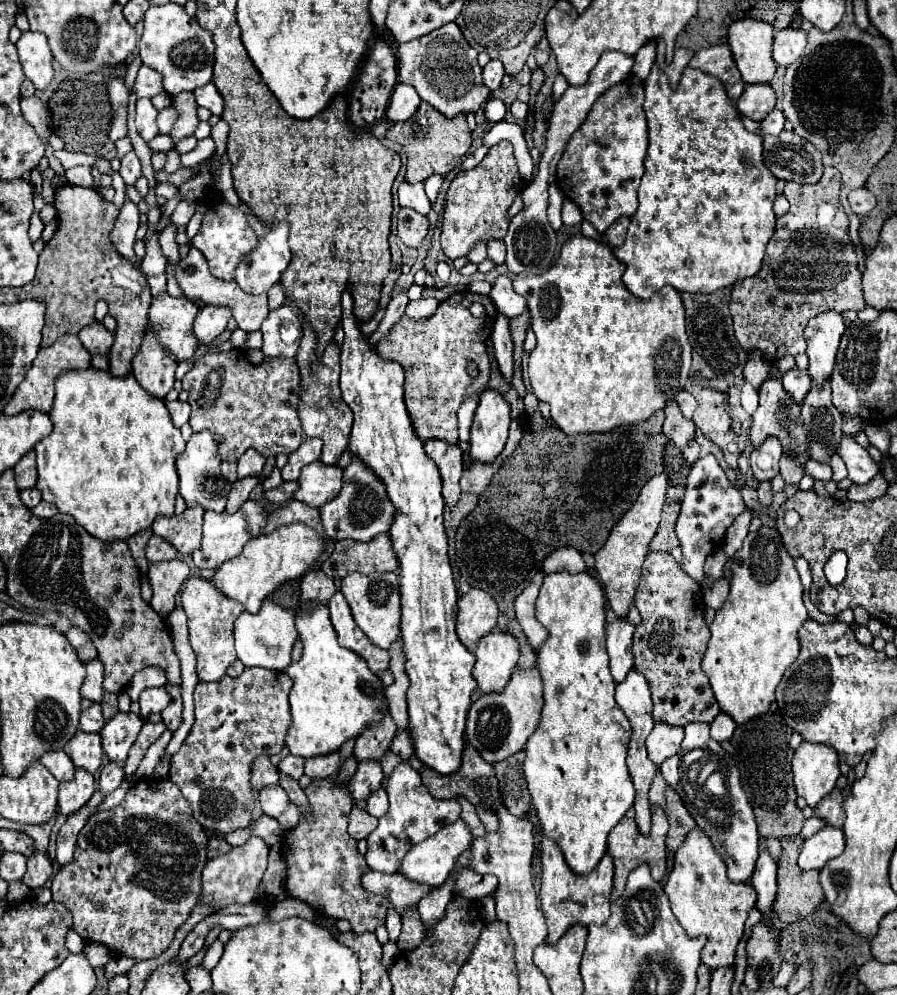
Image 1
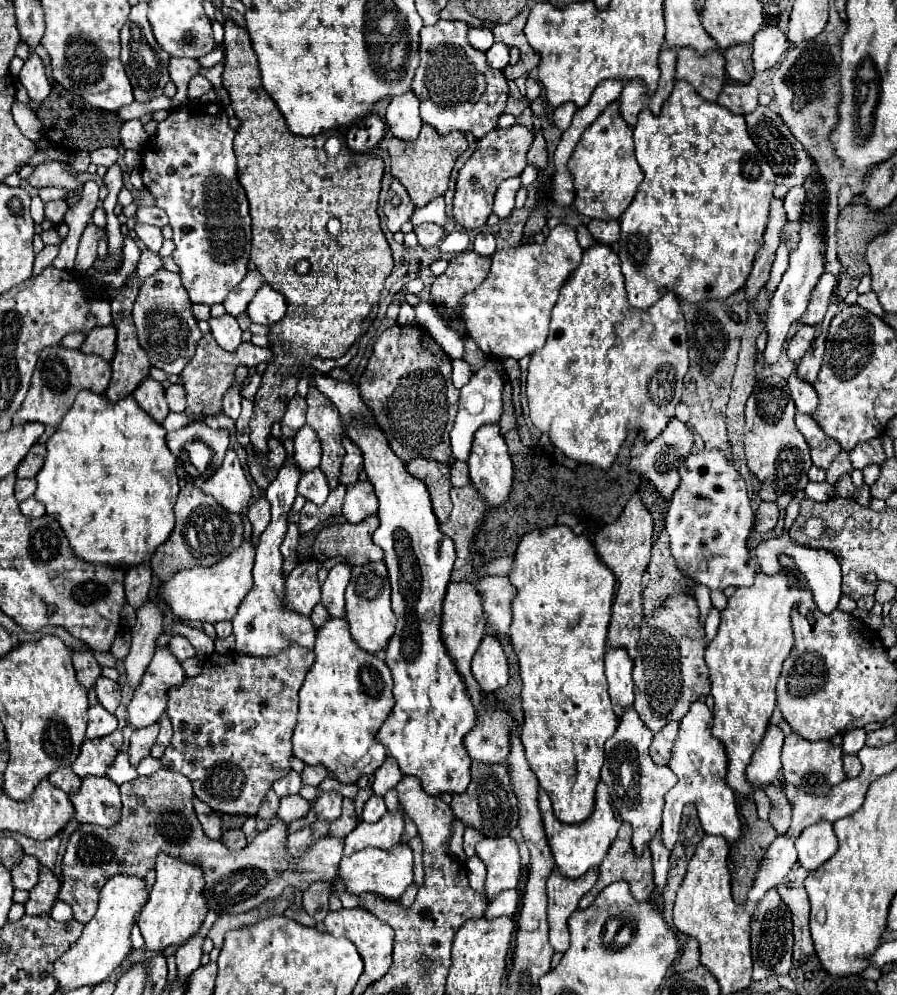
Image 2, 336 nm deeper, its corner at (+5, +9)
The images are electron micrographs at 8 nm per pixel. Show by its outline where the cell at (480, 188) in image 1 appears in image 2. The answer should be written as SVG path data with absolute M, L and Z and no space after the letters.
M512 125L508 129L494 129L486 133L486 137L478 139L476 151L472 157L464 163L464 167L458 173L456 179L456 191L454 191L454 223L472 231L484 227L486 219L492 213L492 203L494 203L494 193L498 185L504 179L510 179L514 175L520 175L524 171L526 163L526 151L532 143L532 131L522 127L522 125Z

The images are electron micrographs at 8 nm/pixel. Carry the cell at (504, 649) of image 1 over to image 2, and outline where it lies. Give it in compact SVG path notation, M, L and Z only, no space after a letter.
M484 635L474 659L472 675L484 693L494 693L508 683L508 659L494 635Z

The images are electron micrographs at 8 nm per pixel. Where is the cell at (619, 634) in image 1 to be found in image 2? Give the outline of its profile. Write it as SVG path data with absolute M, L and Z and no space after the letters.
M608 647L604 655L604 669L608 679L608 691L616 715L620 717L624 707L634 701L634 683L632 683L632 659L622 647Z

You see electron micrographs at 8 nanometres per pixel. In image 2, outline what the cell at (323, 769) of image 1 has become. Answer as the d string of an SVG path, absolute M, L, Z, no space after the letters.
M306 765L300 775L302 775L304 785L314 785L314 787L318 787L328 777L328 773L326 773L326 769L322 769L322 765L310 765L310 767Z

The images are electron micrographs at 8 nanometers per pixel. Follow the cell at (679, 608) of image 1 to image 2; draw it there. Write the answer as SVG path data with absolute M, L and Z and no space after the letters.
M672 593L668 601L664 601L654 613L644 615L638 639L638 657L634 659L632 677L634 677L634 709L638 711L642 721L646 721L650 731L656 733L670 721L682 721L682 717L688 713L688 707L710 693L704 649L706 649L704 623L700 621L700 611L692 595Z

